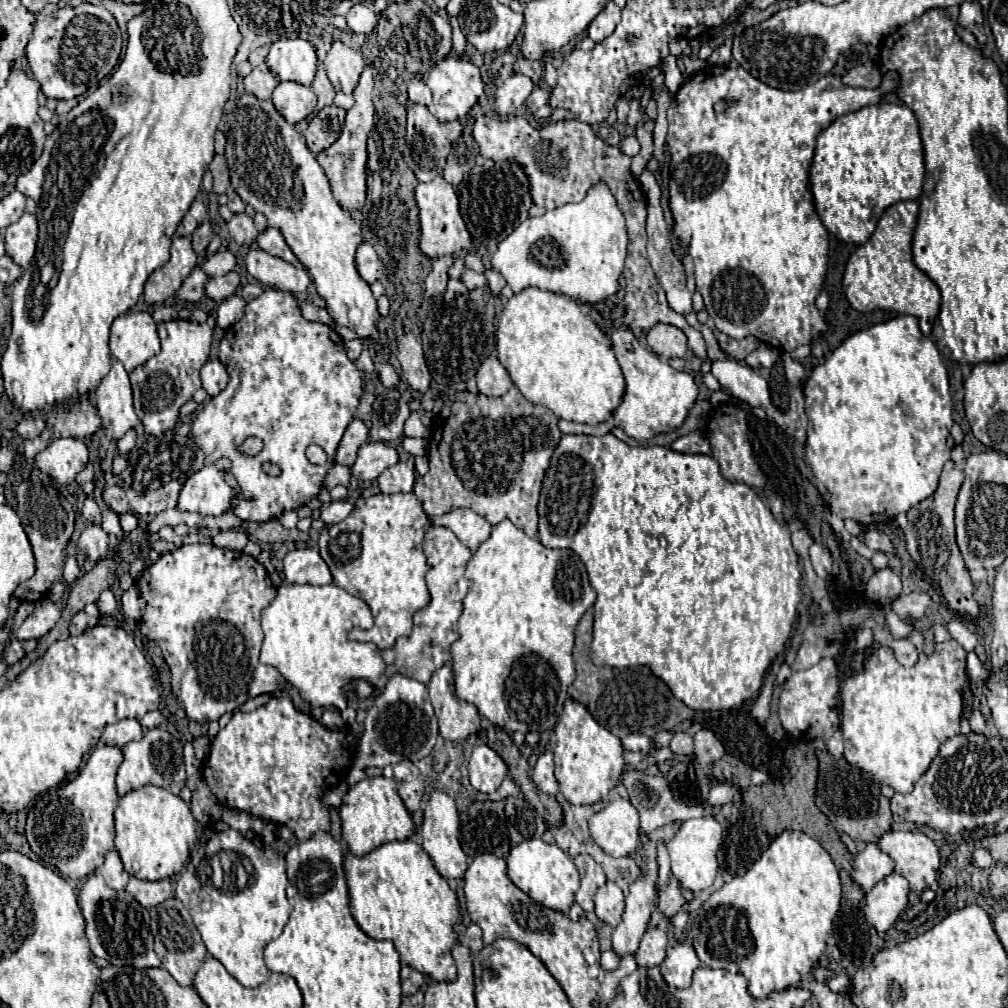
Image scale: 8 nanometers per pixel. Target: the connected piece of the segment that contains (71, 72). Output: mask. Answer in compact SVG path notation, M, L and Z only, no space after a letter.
M87 2L79 6L65 6L49 16L39 16L33 28L33 36L27 44L27 64L35 80L41 84L43 94L55 100L77 98L85 94L91 86L97 86L113 70L113 66L119 60L119 54L121 54L121 32L115 18L105 8Z

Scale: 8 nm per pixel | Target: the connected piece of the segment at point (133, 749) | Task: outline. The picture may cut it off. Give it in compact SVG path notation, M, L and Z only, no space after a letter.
M153 728L141 740L129 742L123 746L125 760L117 772L117 794L125 796L131 790L137 790L145 784L165 788L173 794L179 794L185 786L185 766L183 766L183 744L179 738L173 738L167 730Z

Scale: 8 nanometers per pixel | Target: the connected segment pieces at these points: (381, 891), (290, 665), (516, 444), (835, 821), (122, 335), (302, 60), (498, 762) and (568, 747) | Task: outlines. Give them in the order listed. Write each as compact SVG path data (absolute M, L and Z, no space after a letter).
M415 840L387 842L361 858L347 854L345 874L351 896L351 914L365 934L369 934L375 940L391 940L397 952L401 954L401 962L429 976L433 982L457 978L457 968L453 964L451 948L453 944L459 942L457 940L459 934L455 930L455 924L461 920L459 900L457 894L449 888L447 880L433 866L429 854Z
M283 584L279 586L273 604L263 610L261 626L265 632L261 662L275 666L287 678L287 682L291 682L299 690L305 702L321 708L344 710L347 706L353 706L355 710L369 710L373 706L373 700L381 696L381 692L385 690L387 676L385 676L385 662L381 658L381 650L375 644L351 642L347 638L349 630L353 628L373 626L373 616L369 612L369 606L361 598L345 592L343 588L335 584L327 584L327 586Z
M515 386L501 398L471 394L467 390L455 392L453 398L445 402L445 410L439 414L437 426L433 428L437 454L431 454L431 448L429 448L431 470L425 476L418 476L413 488L427 516L429 518L441 516L453 508L471 508L479 516L487 518L487 522L493 526L509 518L527 536L535 538L537 520L539 520L537 502L539 502L541 482L543 482L545 470L549 468L551 454L557 448L559 438L563 436L557 422L559 418L549 408L527 402Z
M821 750L816 751L816 756L819 769L815 804L821 808L821 812L831 820L831 824L839 832L845 832L853 840L859 840L859 842L877 842L884 833L891 829L893 818L890 800L882 795L879 797L879 786L873 782L873 778L865 774L863 770L853 768L845 758L835 758Z
M127 312L111 324L111 356L115 356L127 372L145 364L159 352L157 324L147 312Z
M283 38L271 44L267 66L281 82L291 80L303 86L311 86L317 70L317 54L307 40Z
M477 744L469 758L469 778L471 786L479 792L495 792L507 776L507 764L503 758L487 744Z
M575 700L565 702L561 720L551 734L551 752L555 754L555 776L559 792L571 804L595 804L603 800L621 780L625 766L623 746L617 736L599 726L587 708Z

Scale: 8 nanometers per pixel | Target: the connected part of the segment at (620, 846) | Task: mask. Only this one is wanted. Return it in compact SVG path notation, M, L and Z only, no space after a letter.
M615 798L589 818L593 840L613 858L631 856L639 846L639 814L629 800Z

